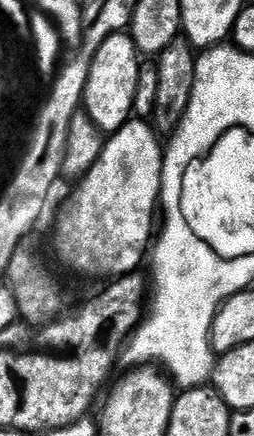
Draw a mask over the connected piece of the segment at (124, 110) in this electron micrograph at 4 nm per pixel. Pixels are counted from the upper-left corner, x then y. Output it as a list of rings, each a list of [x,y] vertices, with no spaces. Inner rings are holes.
[[[127,32],[111,33],[98,47],[97,54],[94,55],[92,66],[89,69],[89,77],[86,79],[82,109],[88,114],[92,124],[100,130],[101,134],[115,133],[117,129],[128,124],[133,116],[132,104],[136,101],[136,88],[140,85],[140,61],[142,61],[141,54],[136,52],[136,45]]]

